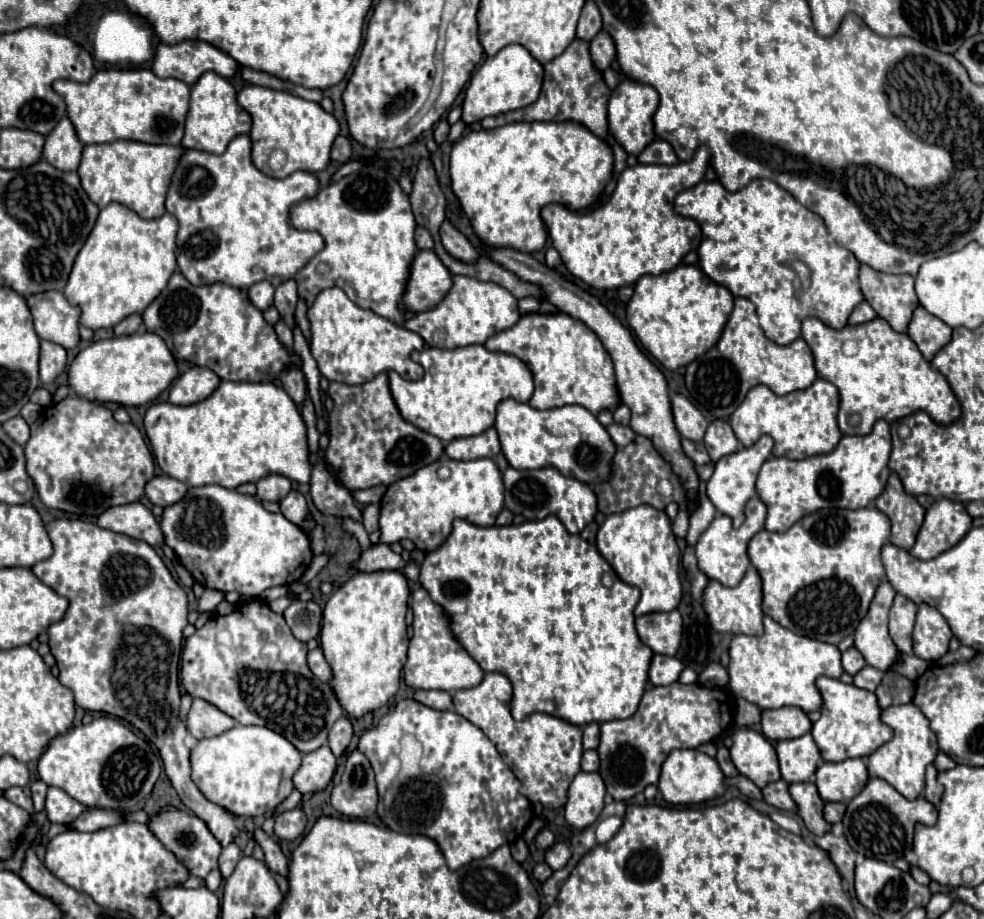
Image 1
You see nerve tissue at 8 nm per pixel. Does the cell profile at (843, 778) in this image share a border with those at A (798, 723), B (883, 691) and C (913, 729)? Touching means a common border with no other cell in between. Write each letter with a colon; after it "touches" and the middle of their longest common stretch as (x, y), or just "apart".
A: apart
B: apart
C: touches (866, 768)

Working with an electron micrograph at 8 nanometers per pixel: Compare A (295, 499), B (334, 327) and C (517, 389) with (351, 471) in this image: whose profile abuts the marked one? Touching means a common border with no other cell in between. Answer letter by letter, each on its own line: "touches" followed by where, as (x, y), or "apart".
A: apart
B: touches (357, 383)
C: touches (403, 417)

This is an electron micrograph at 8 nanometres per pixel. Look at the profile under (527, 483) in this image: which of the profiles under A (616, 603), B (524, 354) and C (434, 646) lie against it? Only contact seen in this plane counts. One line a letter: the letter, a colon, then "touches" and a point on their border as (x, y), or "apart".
A: touches (558, 519)
B: apart
C: apart

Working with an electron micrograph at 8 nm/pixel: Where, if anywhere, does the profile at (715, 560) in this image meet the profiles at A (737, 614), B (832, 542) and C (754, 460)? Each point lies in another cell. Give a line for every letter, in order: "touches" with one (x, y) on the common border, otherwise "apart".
A: touches (730, 586)
B: touches (748, 544)
C: touches (743, 514)

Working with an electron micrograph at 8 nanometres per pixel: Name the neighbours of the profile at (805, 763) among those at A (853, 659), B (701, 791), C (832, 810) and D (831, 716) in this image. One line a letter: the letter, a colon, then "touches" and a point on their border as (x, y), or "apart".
A: apart
B: apart
C: apart
D: touches (816, 746)

